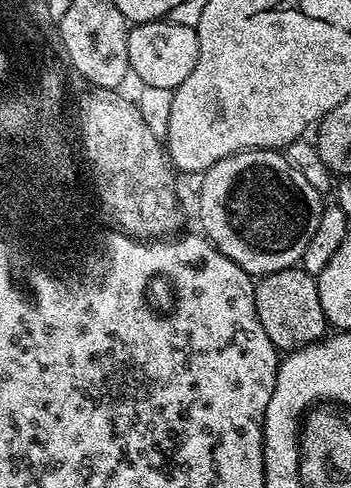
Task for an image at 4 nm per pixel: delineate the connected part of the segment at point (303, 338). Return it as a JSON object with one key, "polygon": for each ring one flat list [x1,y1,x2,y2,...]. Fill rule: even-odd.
{"polygon":[[299,265,287,266,263,275,255,283,254,304,266,336,276,345,277,351,296,350,310,342,325,337,330,323,322,312,322,300,318,300,318,284,315,277]]}

